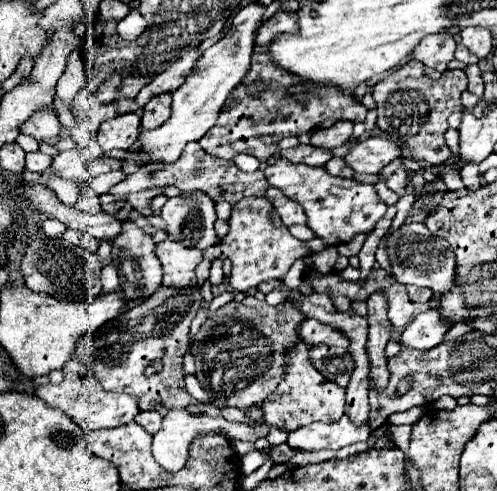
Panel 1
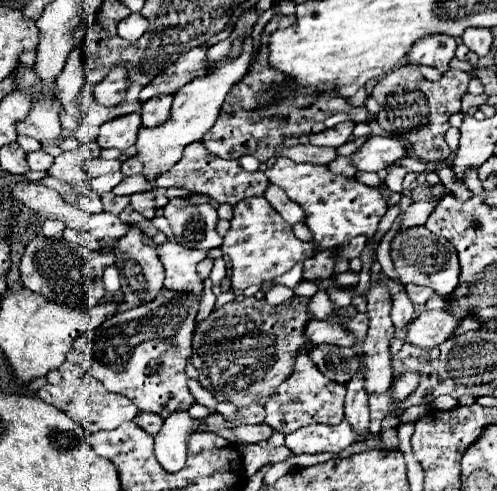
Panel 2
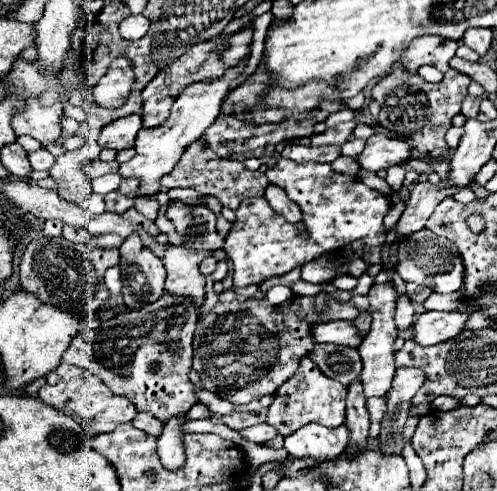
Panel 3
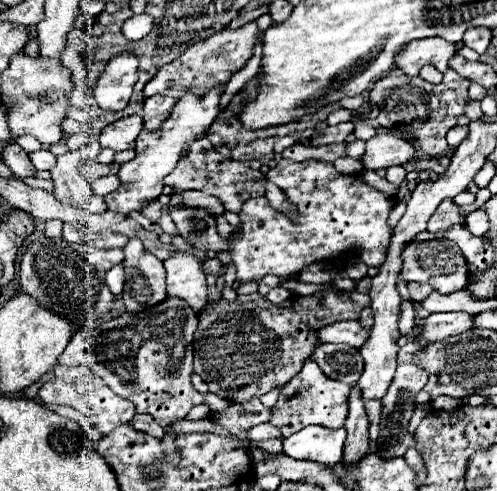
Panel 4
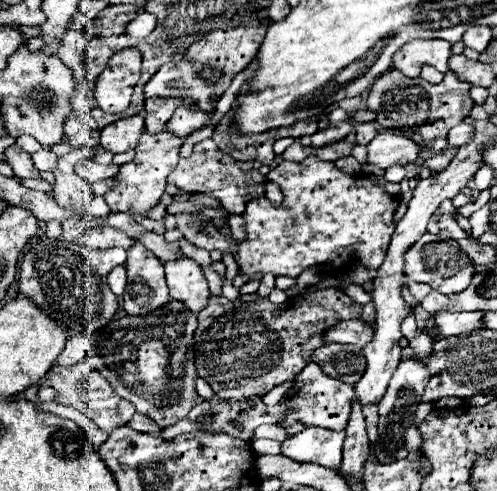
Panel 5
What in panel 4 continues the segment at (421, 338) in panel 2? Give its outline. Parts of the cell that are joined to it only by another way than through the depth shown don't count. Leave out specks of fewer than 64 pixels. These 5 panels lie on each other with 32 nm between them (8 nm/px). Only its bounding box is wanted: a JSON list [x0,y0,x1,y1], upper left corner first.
[416,312,472,344]

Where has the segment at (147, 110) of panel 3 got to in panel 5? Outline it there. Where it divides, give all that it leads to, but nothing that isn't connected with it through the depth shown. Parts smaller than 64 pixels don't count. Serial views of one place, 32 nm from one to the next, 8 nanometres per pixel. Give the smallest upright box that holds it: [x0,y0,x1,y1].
[144,98,180,134]

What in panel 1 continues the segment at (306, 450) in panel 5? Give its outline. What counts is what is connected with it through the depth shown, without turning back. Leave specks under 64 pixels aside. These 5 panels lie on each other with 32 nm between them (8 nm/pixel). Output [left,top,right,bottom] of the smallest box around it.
[288,414,370,450]

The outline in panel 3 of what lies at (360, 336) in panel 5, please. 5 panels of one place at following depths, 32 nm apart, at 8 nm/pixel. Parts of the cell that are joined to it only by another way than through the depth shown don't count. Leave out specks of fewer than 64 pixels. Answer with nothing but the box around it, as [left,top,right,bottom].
[310,320,360,346]

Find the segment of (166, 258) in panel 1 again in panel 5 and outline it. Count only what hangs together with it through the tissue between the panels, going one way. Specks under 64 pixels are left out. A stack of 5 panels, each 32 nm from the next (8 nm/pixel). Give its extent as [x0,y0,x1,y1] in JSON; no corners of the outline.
[164,256,210,314]

